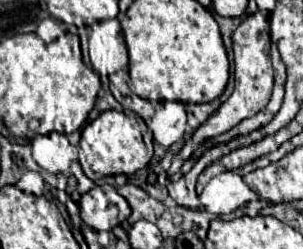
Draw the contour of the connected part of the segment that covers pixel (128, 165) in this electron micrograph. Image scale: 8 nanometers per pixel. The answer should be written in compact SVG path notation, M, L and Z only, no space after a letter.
M104 111L81 131L78 161L88 179L98 181L106 175L134 175L144 169L153 157L153 137L144 120L134 113Z

